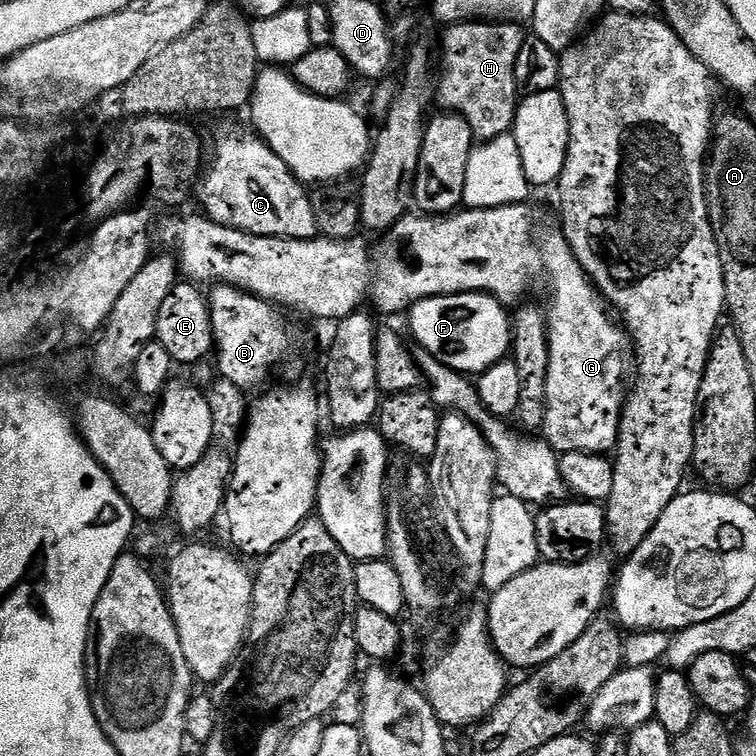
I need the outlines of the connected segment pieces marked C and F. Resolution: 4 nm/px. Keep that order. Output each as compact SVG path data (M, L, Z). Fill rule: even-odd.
M228 132L217 138L216 157L209 168L207 165L198 188L203 215L216 224L259 236L281 236L287 240L317 239L312 198L305 185L262 139L253 139L248 140L244 132Z
M461 292L458 296L431 296L418 300L411 305L407 316L419 347L456 372L485 372L505 359L512 347L513 321L509 309L484 292Z

